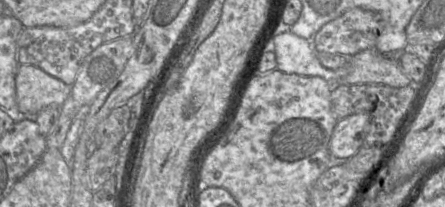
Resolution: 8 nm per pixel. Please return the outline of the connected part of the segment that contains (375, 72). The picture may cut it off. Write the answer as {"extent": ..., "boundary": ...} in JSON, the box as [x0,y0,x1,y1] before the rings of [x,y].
{"extent":[337,48,411,88],"boundary":[[[375,48],[350,57],[350,70],[337,84],[384,84],[401,88],[411,84],[399,61],[379,53]]]}

